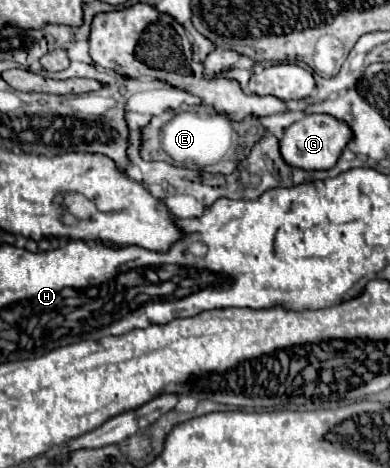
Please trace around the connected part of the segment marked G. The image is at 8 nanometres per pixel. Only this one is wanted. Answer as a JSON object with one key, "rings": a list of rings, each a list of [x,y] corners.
{"rings":[[[309,114],[309,116],[303,116],[299,122],[293,122],[289,128],[285,128],[283,138],[279,140],[279,150],[283,160],[293,168],[329,170],[339,160],[349,138],[351,138],[349,126],[339,122],[337,118],[329,114]]]}

